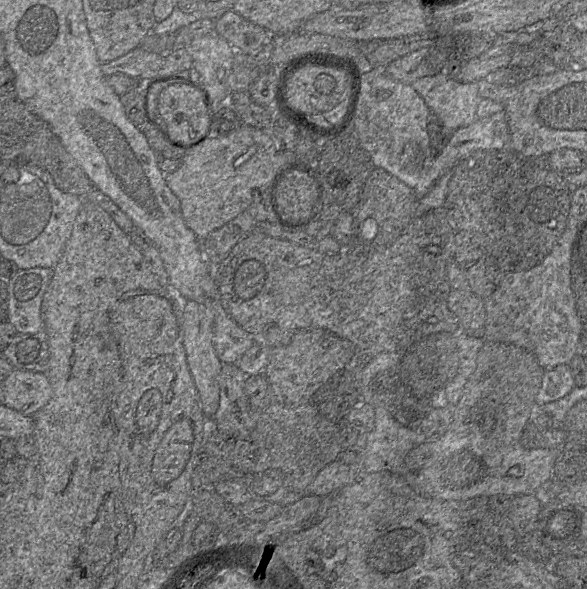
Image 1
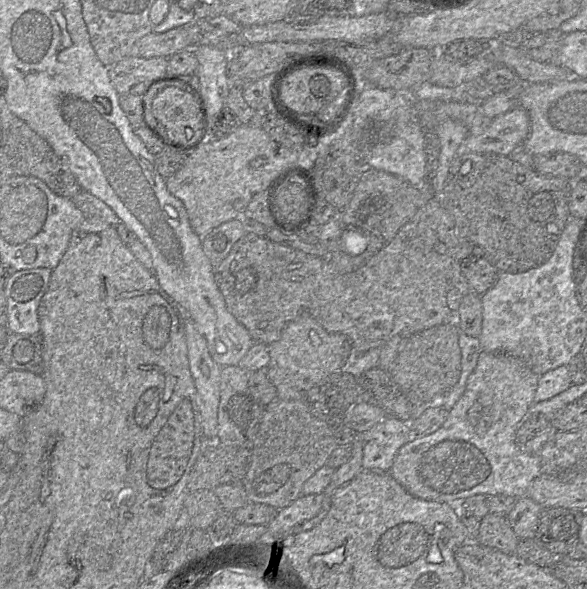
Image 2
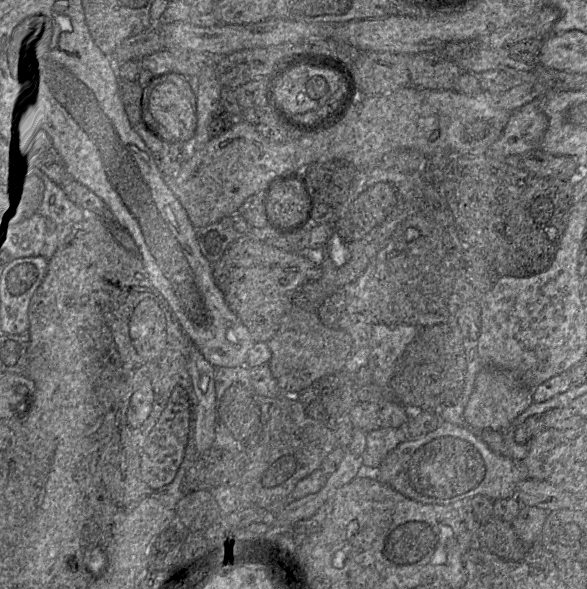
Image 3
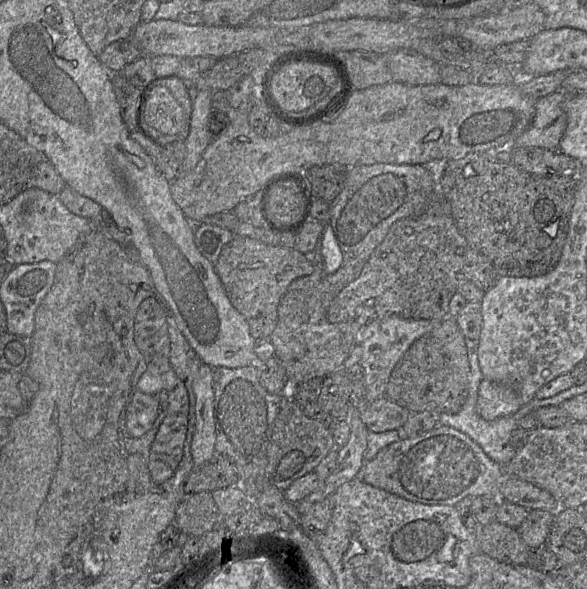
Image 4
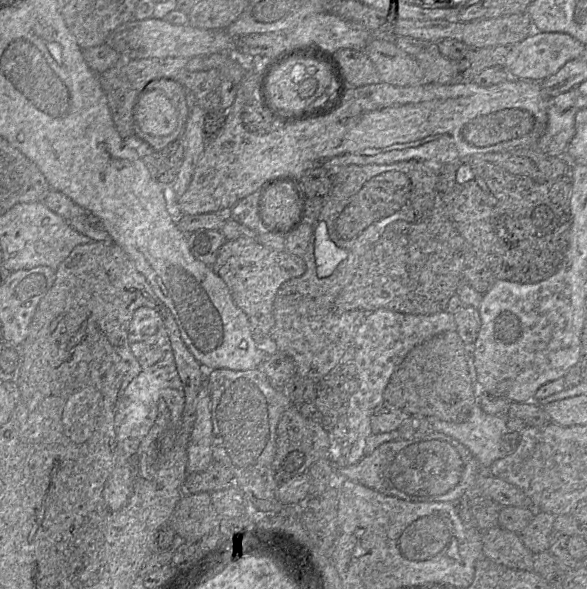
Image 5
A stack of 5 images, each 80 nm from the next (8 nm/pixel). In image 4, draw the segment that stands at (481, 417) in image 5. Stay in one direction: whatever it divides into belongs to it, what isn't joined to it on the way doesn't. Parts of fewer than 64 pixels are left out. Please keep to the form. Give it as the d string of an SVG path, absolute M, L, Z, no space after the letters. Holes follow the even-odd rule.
M465 338L465 343L470 364L468 396L459 412L455 414L436 414L438 416L438 425L450 426L468 435L493 461L505 466L512 460L517 452L510 443L510 437L512 431L519 426L513 416L505 416L487 421L478 415L476 411L478 390L481 381L484 379L478 360L479 339Z

